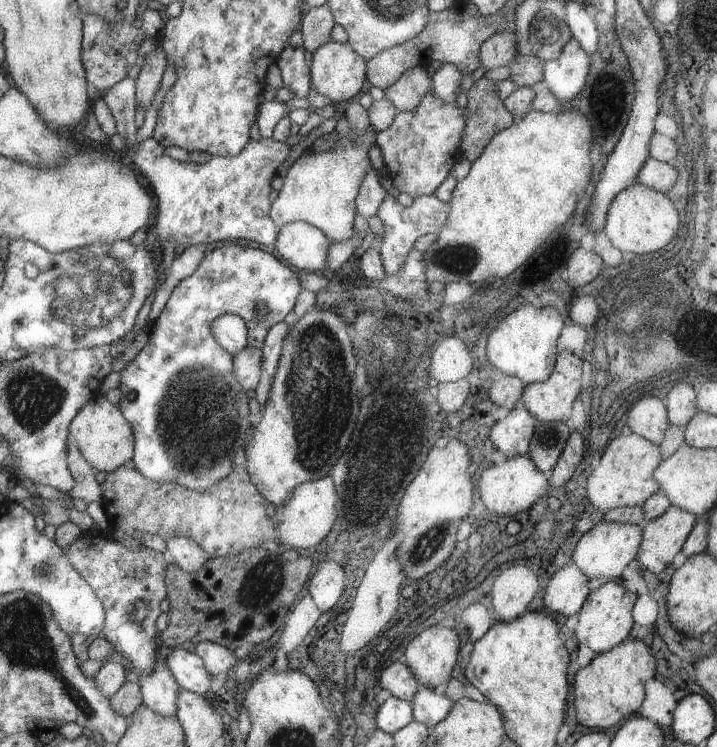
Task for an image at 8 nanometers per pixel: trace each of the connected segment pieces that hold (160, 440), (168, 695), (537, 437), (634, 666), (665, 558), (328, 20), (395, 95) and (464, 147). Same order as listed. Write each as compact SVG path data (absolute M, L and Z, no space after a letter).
M229 244L209 252L203 258L201 266L189 278L177 284L165 310L149 330L149 344L139 352L129 368L123 370L123 400L119 408L125 414L125 420L133 426L133 464L137 472L153 480L179 482L193 490L213 488L213 484L229 476L233 462L237 462L243 452L241 444L247 432L245 424L249 416L249 394L237 382L233 370L235 358L225 356L221 352L221 346L211 340L211 324L223 314L241 316L249 326L247 348L263 350L269 328L273 328L273 324L277 322L283 322L291 310L295 312L297 300L301 300L301 292L301 276L283 260L277 260L273 254L267 254L263 250L241 244Z
M159 656L157 672L151 676L139 678L143 690L143 706L153 710L165 718L177 718L179 714L179 696L183 690L175 682L169 668L163 664L163 656Z
M543 422L537 426L537 432L533 432L533 444L529 446L527 456L543 474L549 470L555 472L557 460L571 436L569 428L571 426L563 422Z
M625 640L625 644L619 644L617 648L611 648L605 654L593 656L589 664L579 668L573 674L573 712L575 720L583 728L597 728L597 730L609 730L619 720L629 720L639 710L643 702L643 686L649 678L657 676L657 660L649 654L651 648L647 648L641 640Z
M669 506L659 518L641 526L641 548L637 552L637 562L643 570L651 574L661 574L669 570L681 548L685 548L687 536L693 532L697 518L677 506Z
M325 4L321 8L311 8L305 16L305 28L303 28L305 50L315 56L315 52L321 46L333 42L331 32L333 32L335 24L337 22L335 22L335 16L333 16L329 4Z
M421 64L417 68L405 70L403 76L385 92L387 92L385 98L391 100L399 112L411 112L417 108L425 94L433 92L433 76Z
M485 76L475 80L471 90L467 92L467 98L471 112L469 128L465 130L465 140L461 144L461 156L473 164L475 160L479 160L497 132L507 130L515 124L515 116L505 108L505 102L499 96L497 82L487 80Z

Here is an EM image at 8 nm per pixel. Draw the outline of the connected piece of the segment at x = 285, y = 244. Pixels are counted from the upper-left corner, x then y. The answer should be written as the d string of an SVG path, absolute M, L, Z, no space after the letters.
M305 222L287 224L281 230L281 240L277 240L277 254L295 270L307 270L307 274L327 276L329 274L329 248L333 242L325 232L313 228Z

